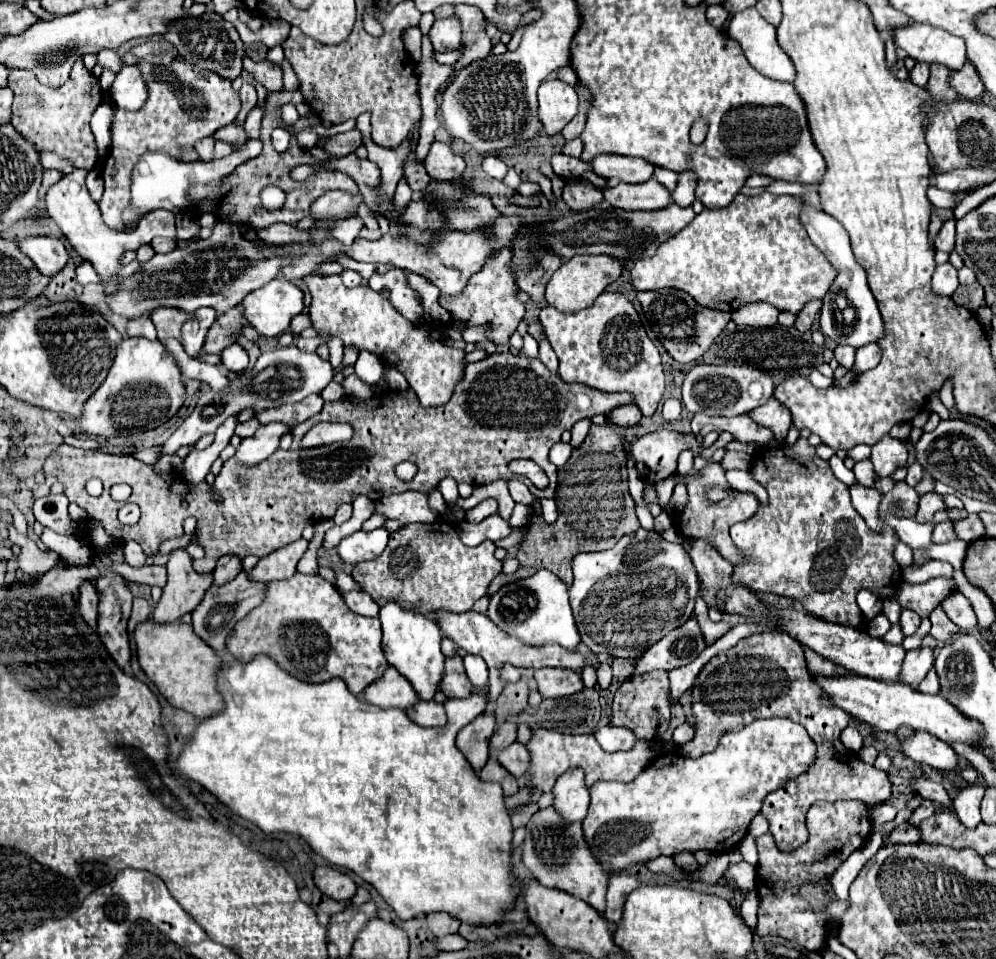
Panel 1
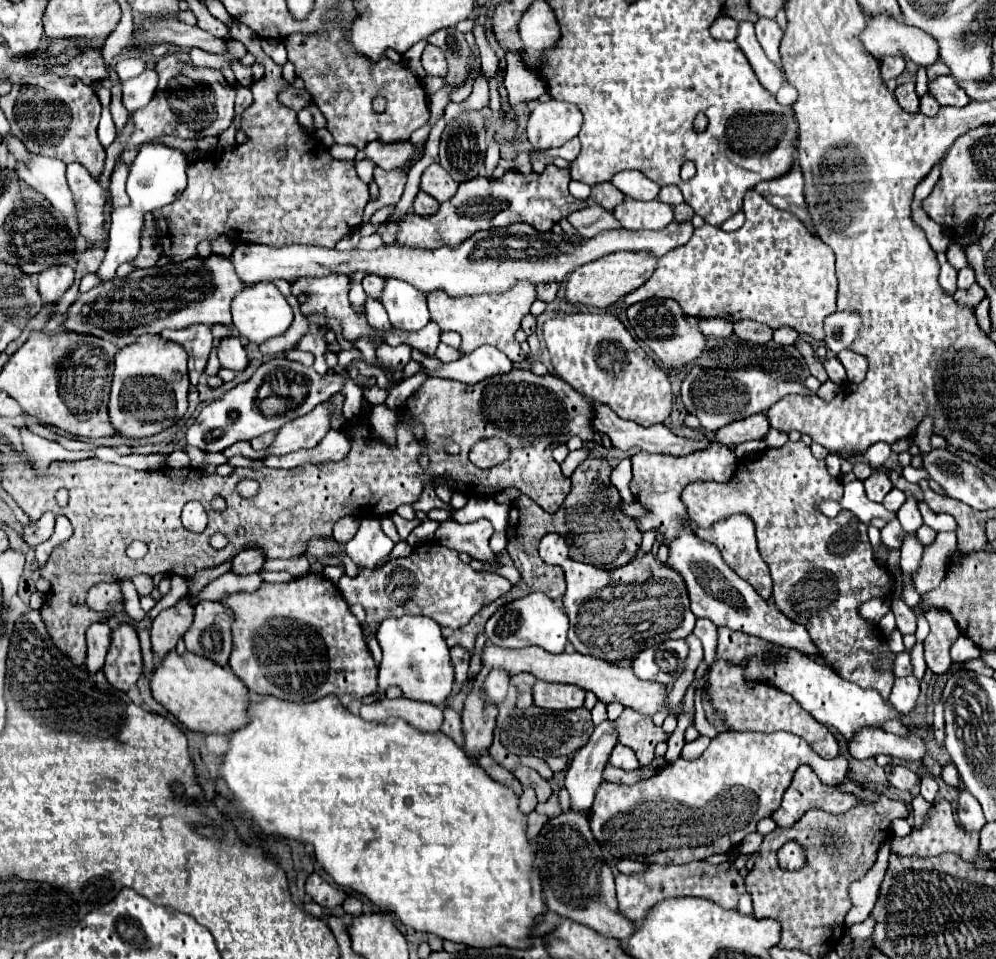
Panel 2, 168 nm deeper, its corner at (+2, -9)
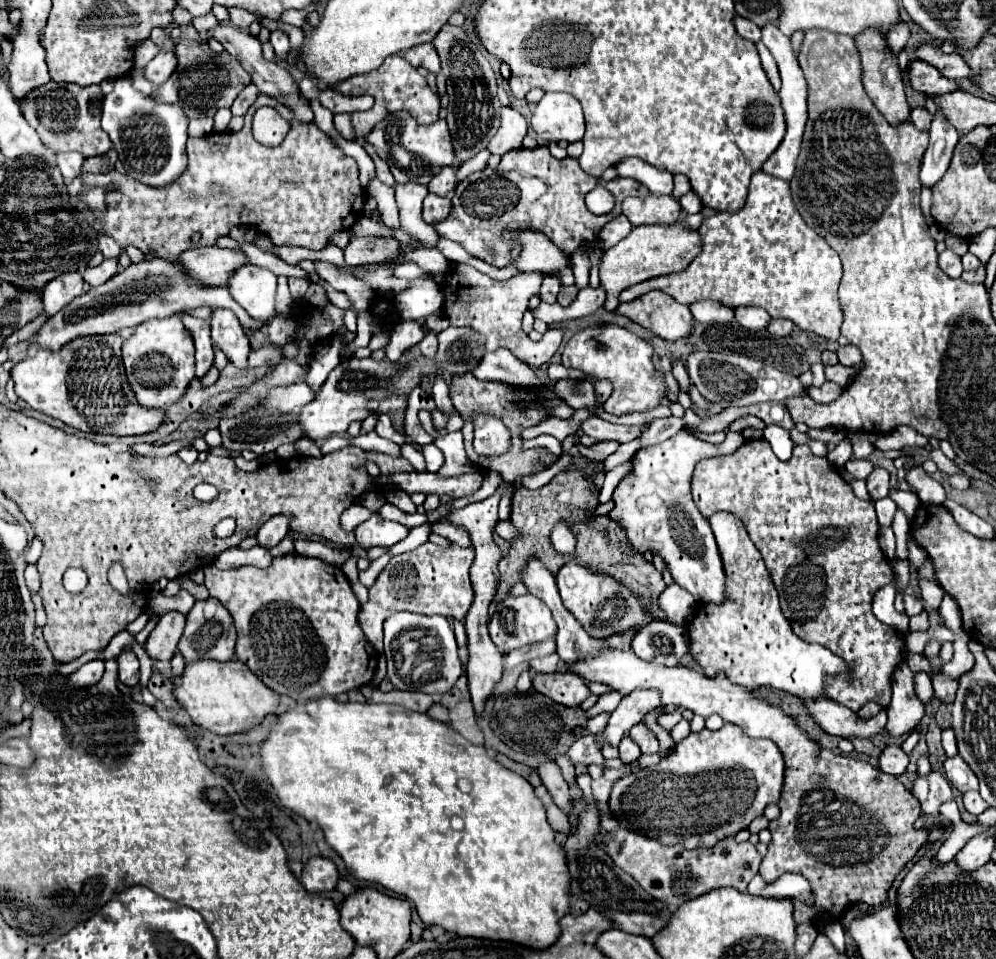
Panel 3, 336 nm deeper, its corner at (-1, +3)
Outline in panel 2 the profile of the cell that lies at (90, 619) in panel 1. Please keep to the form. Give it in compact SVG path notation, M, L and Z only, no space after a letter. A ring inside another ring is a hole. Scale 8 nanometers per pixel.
M92 623L86 631L86 643L88 643L88 653L86 653L86 669L88 671L98 671L102 669L106 651L110 647L110 631L108 623Z

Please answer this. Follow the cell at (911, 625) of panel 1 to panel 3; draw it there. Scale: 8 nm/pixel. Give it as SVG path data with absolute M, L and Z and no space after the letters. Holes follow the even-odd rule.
M905 593L905 613L907 613L909 617L919 615L923 609L925 609L925 607L923 607L923 603L921 603L917 597L913 597L913 595Z

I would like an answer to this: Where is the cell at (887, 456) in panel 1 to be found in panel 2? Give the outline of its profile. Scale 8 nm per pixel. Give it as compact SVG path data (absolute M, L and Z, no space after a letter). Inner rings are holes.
M874 469L872 475L864 481L864 487L866 487L866 495L868 495L870 501L882 503L884 495L892 489L892 483L890 483L890 477L888 477L888 471L878 471L878 469Z

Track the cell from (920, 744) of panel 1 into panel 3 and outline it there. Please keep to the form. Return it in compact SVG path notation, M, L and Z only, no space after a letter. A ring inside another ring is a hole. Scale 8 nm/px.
M827 697L821 699L803 699L803 707L813 717L813 721L829 735L837 737L861 737L871 739L881 733L887 725L887 713L879 711L873 719L861 721L857 713L847 709L845 705L831 701Z

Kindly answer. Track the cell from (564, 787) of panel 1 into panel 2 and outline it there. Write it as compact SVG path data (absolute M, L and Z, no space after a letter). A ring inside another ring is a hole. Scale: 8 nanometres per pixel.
M604 721L594 729L588 743L574 755L564 777L564 787L570 793L570 811L586 813L592 807L594 793L602 783L604 765L608 763L608 755L616 741L614 723Z

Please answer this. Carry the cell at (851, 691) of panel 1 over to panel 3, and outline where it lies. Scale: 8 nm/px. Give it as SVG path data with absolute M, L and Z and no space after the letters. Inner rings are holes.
M715 513L709 517L711 529L715 533L719 553L723 559L723 569L727 577L725 591L729 591L729 599L725 603L701 603L695 607L693 621L687 625L687 635L689 635L689 653L691 657L703 667L705 675L715 675L719 671L725 671L729 679L737 685L743 685L747 689L757 689L757 687L773 687L797 697L823 697L823 681L827 675L839 675L847 671L847 665L843 663L841 657L829 653L825 647L817 643L809 643L799 639L791 627L789 621L783 617L781 607L779 607L779 597L775 591L775 585L769 577L769 571L763 563L761 553L757 547L751 543L745 525L731 513Z

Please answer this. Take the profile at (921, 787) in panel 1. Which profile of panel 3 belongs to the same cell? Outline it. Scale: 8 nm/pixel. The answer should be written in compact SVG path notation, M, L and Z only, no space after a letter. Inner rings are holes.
M889 745L881 751L881 757L879 757L879 769L883 773L889 773L889 775L901 775L905 773L909 765L909 757L903 753L903 749L899 745Z

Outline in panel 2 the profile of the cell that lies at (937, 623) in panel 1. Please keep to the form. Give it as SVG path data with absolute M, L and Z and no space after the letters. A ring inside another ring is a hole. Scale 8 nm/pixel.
M930 609L926 611L926 621L930 623L930 635L924 641L924 657L928 663L928 669L934 673L946 673L952 665L952 659L948 655L950 645L960 635L960 629L950 613Z

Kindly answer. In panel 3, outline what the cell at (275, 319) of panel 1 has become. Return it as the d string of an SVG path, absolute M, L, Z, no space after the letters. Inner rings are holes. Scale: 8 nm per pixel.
M245 263L229 275L231 297L253 317L253 319L273 319L275 317L275 295L277 295L277 275L265 267Z

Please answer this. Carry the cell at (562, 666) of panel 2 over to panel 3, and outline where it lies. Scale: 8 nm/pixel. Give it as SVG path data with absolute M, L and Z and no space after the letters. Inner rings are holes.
M617 649L601 651L593 659L579 661L569 667L569 671L589 681L601 681L621 695L631 693L635 687L659 689L663 705L691 709L701 717L717 713L723 721L741 727L749 737L765 737L779 747L785 759L785 783L779 799L781 815L769 821L771 843L759 873L769 881L785 871L801 873L809 879L817 907L793 901L797 923L813 921L821 913L829 913L837 919L847 911L845 907L859 901L869 907L879 907L885 903L895 877L927 841L929 831L915 829L919 803L897 777L885 775L865 761L849 755L835 755L821 747L789 713L757 697L755 691L729 683L727 675L707 677L685 665L663 667L639 659L633 651ZM839 825L853 827L853 837L839 839Z

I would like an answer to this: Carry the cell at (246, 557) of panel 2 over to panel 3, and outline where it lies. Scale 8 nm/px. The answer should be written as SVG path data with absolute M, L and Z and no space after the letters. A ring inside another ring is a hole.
M275 515L271 517L257 533L257 541L261 547L269 549L269 547L275 547L287 533L289 533L289 521L291 521L291 515Z

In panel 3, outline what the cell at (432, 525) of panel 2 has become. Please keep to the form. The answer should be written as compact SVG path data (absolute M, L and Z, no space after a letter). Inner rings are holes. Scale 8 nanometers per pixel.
M373 513L365 523L355 529L357 543L365 549L369 547L391 547L407 537L409 529L395 521L389 521Z

